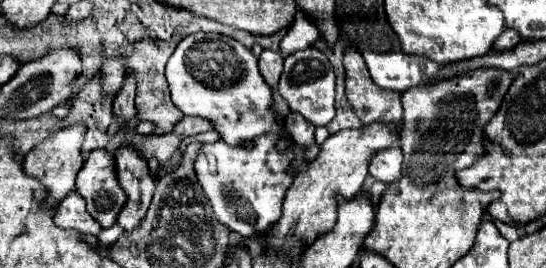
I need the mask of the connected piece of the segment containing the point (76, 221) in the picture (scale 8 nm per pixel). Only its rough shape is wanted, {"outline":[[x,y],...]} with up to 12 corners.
{"outline":[[70,192],[56,208],[54,224],[98,236],[102,226],[86,202]]}

